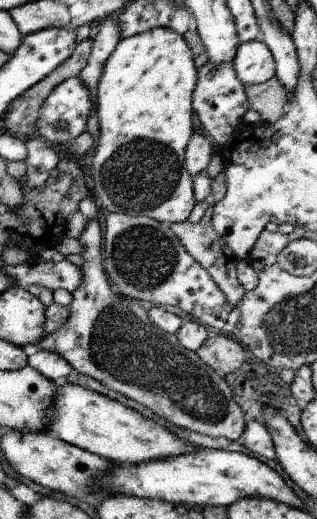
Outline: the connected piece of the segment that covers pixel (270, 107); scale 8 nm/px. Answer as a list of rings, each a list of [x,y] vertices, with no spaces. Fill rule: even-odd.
[[[276,75],[260,84],[244,85],[248,108],[260,114],[260,123],[274,124],[286,111],[290,99]]]

